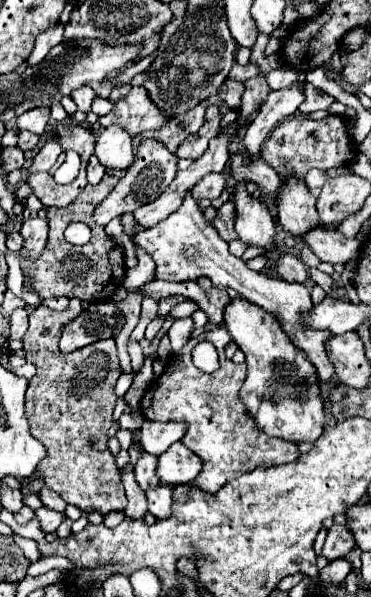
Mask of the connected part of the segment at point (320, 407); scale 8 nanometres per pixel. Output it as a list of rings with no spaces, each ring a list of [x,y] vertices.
[[[236,297],[224,307],[224,327],[246,355],[248,377],[240,389],[240,399],[258,429],[270,437],[282,437],[294,443],[316,441],[324,429],[326,411],[318,373],[310,359],[286,337],[272,313],[266,313],[244,297]]]

